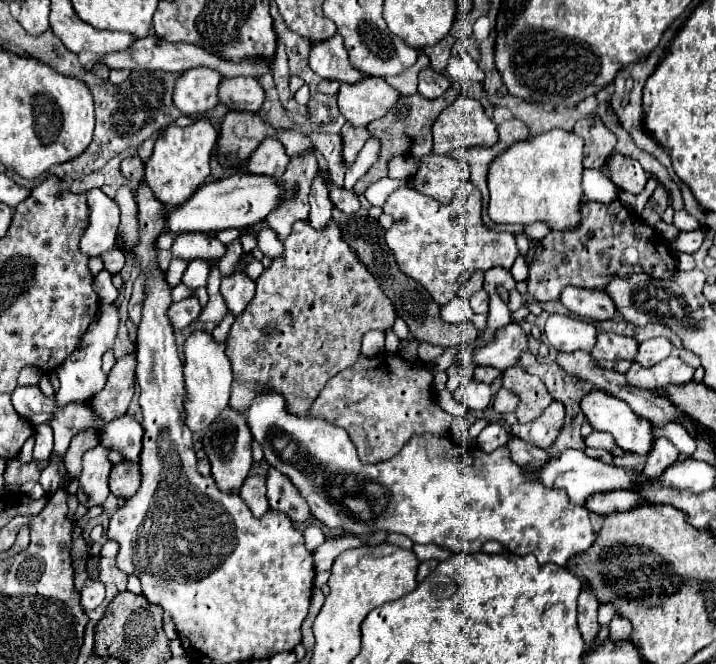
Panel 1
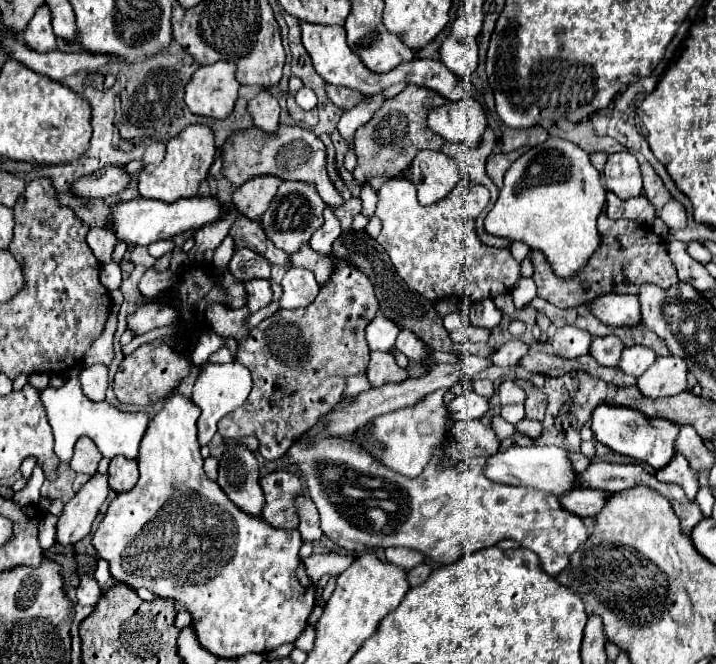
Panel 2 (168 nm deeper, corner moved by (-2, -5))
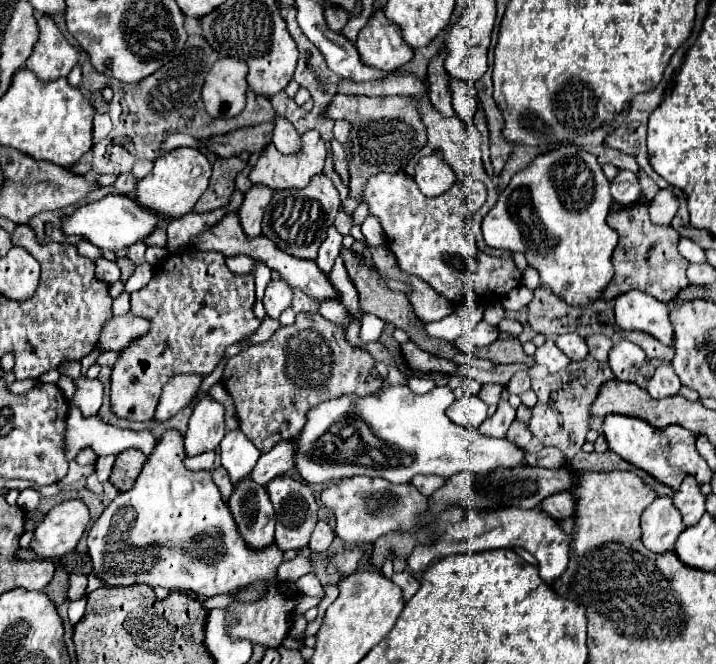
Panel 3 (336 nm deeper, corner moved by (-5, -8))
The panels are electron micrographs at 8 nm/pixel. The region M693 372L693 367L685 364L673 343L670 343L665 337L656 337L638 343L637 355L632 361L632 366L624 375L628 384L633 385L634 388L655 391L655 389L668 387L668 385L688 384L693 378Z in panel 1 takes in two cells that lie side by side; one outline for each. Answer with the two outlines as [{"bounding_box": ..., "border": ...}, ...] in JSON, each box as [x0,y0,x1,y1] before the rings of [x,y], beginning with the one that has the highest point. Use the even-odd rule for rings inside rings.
[{"bounding_box":[634,337,676,367],"border":[[[656,337],[638,343],[634,362],[640,366],[649,367],[665,360],[665,357],[676,352],[674,344],[665,337]]]},{"bounding_box":[624,351,693,391],"border":[[[676,351],[665,357],[665,360],[649,367],[640,366],[632,361],[632,366],[624,375],[628,384],[634,388],[655,391],[668,385],[688,384],[693,378],[693,372],[693,367],[685,364]]]}]

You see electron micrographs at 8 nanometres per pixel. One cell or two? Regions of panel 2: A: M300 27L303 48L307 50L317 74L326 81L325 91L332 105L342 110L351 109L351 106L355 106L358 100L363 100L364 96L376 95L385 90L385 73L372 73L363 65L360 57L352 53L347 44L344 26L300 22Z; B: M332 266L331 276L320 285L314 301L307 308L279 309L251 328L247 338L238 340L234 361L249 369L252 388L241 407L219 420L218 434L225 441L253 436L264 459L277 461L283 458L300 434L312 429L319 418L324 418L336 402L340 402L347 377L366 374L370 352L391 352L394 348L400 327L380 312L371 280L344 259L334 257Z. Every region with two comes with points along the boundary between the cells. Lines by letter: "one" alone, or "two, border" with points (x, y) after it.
A: two, border (326, 84), (347, 86), (364, 95)
B: two, border (379, 311), (366, 325), (365, 338), (370, 351)

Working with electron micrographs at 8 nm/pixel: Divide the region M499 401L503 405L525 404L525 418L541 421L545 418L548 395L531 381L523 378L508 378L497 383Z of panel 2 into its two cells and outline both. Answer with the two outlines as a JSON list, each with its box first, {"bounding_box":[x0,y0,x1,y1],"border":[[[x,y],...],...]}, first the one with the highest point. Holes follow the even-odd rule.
[{"bounding_box":[497,378,527,405],"border":[[[508,378],[497,383],[497,393],[499,393],[499,401],[503,405],[515,405],[516,403],[525,404],[527,396],[525,391],[518,387],[515,379]]]},{"bounding_box":[515,378,548,421],"border":[[[515,378],[515,383],[521,387],[527,396],[525,400],[525,418],[541,421],[545,418],[548,404],[548,395],[543,390],[538,389],[531,381],[523,380],[523,378]]]}]

